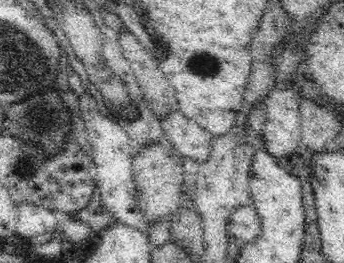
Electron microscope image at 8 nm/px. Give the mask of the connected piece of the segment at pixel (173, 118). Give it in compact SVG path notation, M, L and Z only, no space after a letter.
M181 112L170 113L160 120L164 142L180 151L183 157L201 164L211 154L213 136L196 122L183 118Z

